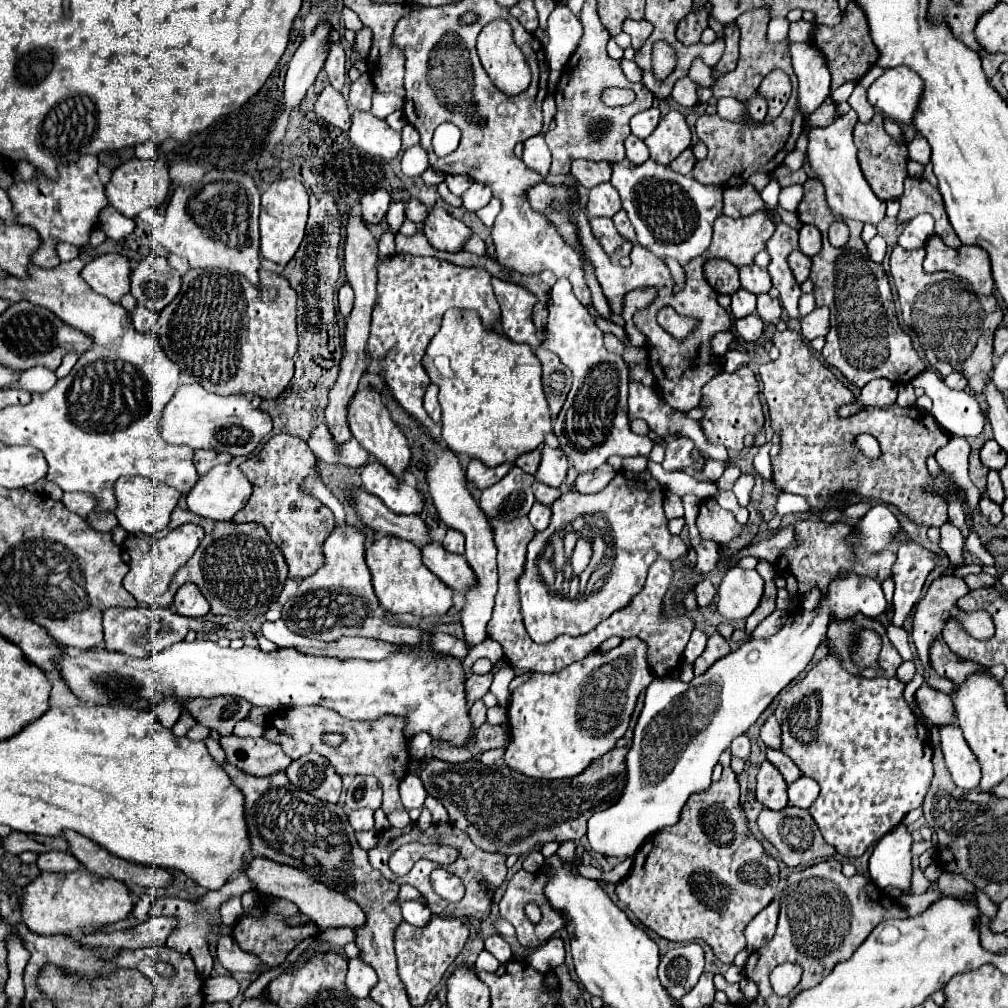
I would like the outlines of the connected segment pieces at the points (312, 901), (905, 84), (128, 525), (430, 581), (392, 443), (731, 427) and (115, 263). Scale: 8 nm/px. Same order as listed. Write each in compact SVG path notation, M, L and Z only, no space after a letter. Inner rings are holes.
M255 856L247 862L247 868L243 868L243 874L251 876L251 882L255 884L257 892L263 892L263 894L269 894L275 898L285 898L285 900L291 900L293 904L297 904L305 916L311 916L311 920L319 926L319 930L327 930L327 928L335 928L335 926L357 928L357 926L365 924L363 910L351 898L327 888L325 884L309 878L307 874L299 872L297 868L277 864L269 858Z
M907 66L885 70L867 90L873 108L899 124L913 124L911 116L915 116L915 108L919 108L921 94L923 80Z
M123 476L115 482L115 496L119 502L115 516L117 516L121 528L125 528L129 534L135 534L135 532L155 534L155 532L167 528L169 516L171 516L173 508L177 506L177 500L181 494L175 488L169 488L163 484L153 484L151 480L141 478L141 476L131 476L131 478Z
M379 536L367 550L365 560L373 576L373 588L379 598L379 604L393 614L413 614L419 618L425 616L443 616L451 606L453 590L447 588L431 570L423 566L421 548L409 540L395 536Z
M367 388L367 390L355 394L355 398L351 400L351 406L349 406L349 428L351 428L351 434L357 438L357 442L373 458L377 458L395 478L399 478L399 480L403 478L405 470L409 468L409 460L411 460L409 444L407 444L407 438L401 432L401 428L393 422L389 410L383 406L381 394L377 390Z
M741 366L733 374L721 372L715 378L711 378L707 386L703 386L703 404L699 406L703 410L701 428L707 440L711 440L711 444L723 444L729 450L741 452L743 438L747 434L757 436L763 430L765 416L757 392L757 378L747 366Z
M103 254L93 258L81 270L81 278L97 294L107 296L111 302L119 300L129 292L129 260L121 254Z

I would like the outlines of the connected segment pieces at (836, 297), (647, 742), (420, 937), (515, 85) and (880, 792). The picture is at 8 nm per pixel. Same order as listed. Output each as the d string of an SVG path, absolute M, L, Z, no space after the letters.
M809 178L803 184L803 200L799 204L797 216L801 224L817 226L823 236L823 250L811 258L811 282L815 286L815 304L827 306L831 310L831 332L825 336L827 344L823 348L825 362L835 366L851 384L859 388L863 388L873 378L889 378L897 384L909 382L915 376L913 368L919 364L919 356L911 346L911 338L903 330L899 332L891 286L883 266L869 258L867 246L861 240L863 224L845 220L849 226L847 246L831 246L827 230L833 222L837 222L837 218L829 212L823 186L815 178Z
M839 574L829 584L827 600L813 612L799 610L787 624L765 640L747 640L705 674L689 684L671 678L655 678L645 690L645 704L633 730L633 744L625 756L627 784L617 804L595 812L587 824L591 850L603 856L633 858L635 852L667 826L679 822L691 794L711 786L713 766L731 742L745 734L773 698L809 664L817 646L825 640L831 616L849 618L855 612L877 618L885 614L887 600L881 584L855 574Z
M433 916L425 928L411 926L403 922L395 932L395 954L397 954L397 972L405 984L411 1006L423 1006L435 986L439 986L447 968L455 962L457 954L469 938L469 926L459 918L441 918Z
M491 22L491 24L487 24L477 37L476 48L481 64L487 70L491 82L503 94L519 94L529 86L529 82L531 82L529 66L527 66L521 50L515 46L512 29L509 28L507 22Z
M835 656L815 664L803 680L779 700L775 716L783 730L781 750L799 766L799 770L817 780L821 786L819 798L809 808L823 838L847 858L861 856L873 842L901 824L903 816L921 806L927 788L933 780L933 750L919 736L919 718L903 698L903 684L897 678L861 678L845 672Z

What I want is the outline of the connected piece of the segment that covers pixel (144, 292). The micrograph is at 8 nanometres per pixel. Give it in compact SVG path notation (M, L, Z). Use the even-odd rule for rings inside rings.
M149 254L143 258L131 278L131 294L137 304L151 312L161 312L181 288L181 276L169 266L165 256Z

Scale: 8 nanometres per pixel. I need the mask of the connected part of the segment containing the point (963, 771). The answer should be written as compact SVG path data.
M939 726L941 732L941 748L945 766L953 778L953 782L963 788L971 790L981 780L981 770L975 754L967 746L959 726Z

